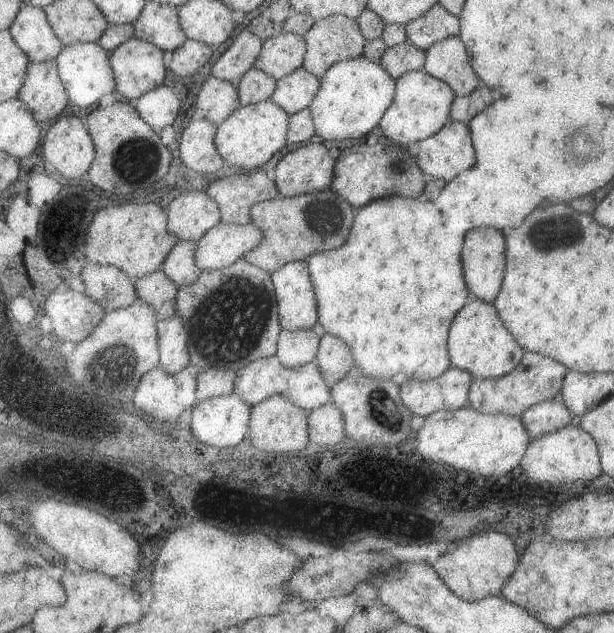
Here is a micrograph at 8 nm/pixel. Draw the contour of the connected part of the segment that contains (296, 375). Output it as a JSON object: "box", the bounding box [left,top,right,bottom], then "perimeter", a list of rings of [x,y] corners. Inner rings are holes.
{"box":[235,355,333,412],"perimeter":[[[278,355],[256,360],[254,364],[248,364],[242,368],[242,372],[237,374],[235,392],[252,408],[274,394],[283,394],[292,404],[297,404],[310,412],[333,402],[331,386],[317,363],[298,366],[298,368],[286,368]]]}

